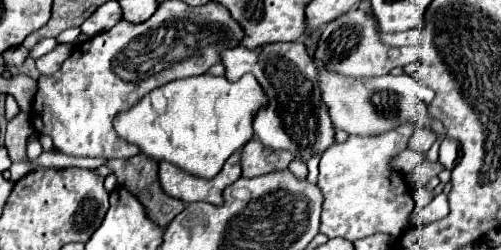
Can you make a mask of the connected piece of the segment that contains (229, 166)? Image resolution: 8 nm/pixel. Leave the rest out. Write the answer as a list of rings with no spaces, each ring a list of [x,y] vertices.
[[[236,151],[224,165],[224,169],[212,177],[212,179],[200,179],[186,171],[176,169],[176,165],[170,165],[166,161],[160,163],[160,185],[170,195],[184,203],[194,201],[208,201],[212,205],[222,205],[222,191],[232,185],[238,177],[242,177],[240,167],[240,153]]]

